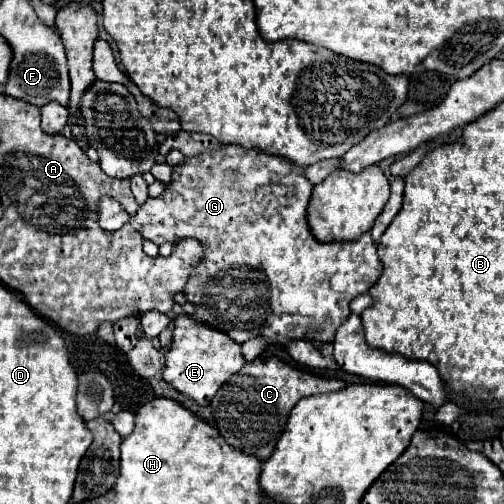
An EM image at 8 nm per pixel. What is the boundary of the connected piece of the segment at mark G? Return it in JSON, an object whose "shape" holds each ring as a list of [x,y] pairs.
{"shape":[[[220,145],[214,151],[186,157],[182,165],[176,165],[172,185],[160,197],[148,199],[128,223],[156,245],[178,243],[180,239],[198,239],[202,243],[202,261],[184,289],[186,301],[196,307],[192,315],[196,321],[222,329],[240,345],[252,337],[266,337],[282,347],[294,339],[304,339],[320,349],[322,343],[332,343],[336,329],[348,319],[350,301],[378,281],[382,263],[370,233],[364,233],[354,243],[318,243],[306,223],[310,193],[312,183],[304,177],[304,167],[296,167],[284,157]]]}

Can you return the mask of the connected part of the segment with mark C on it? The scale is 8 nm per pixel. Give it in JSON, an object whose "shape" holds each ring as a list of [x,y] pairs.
{"shape":[[[268,353],[259,355],[254,363],[255,375],[238,375],[238,373],[232,375],[228,383],[224,383],[218,389],[210,407],[212,407],[214,425],[220,431],[220,435],[226,439],[226,443],[236,447],[238,451],[244,451],[246,455],[254,455],[264,461],[272,455],[276,441],[280,439],[286,427],[290,411],[300,399],[318,393],[340,391],[344,383],[304,373]]]}

